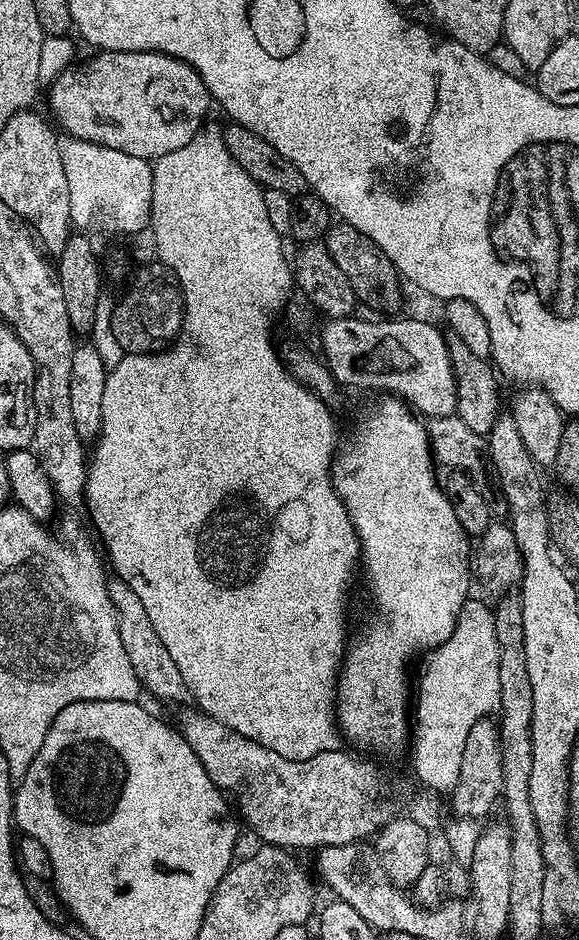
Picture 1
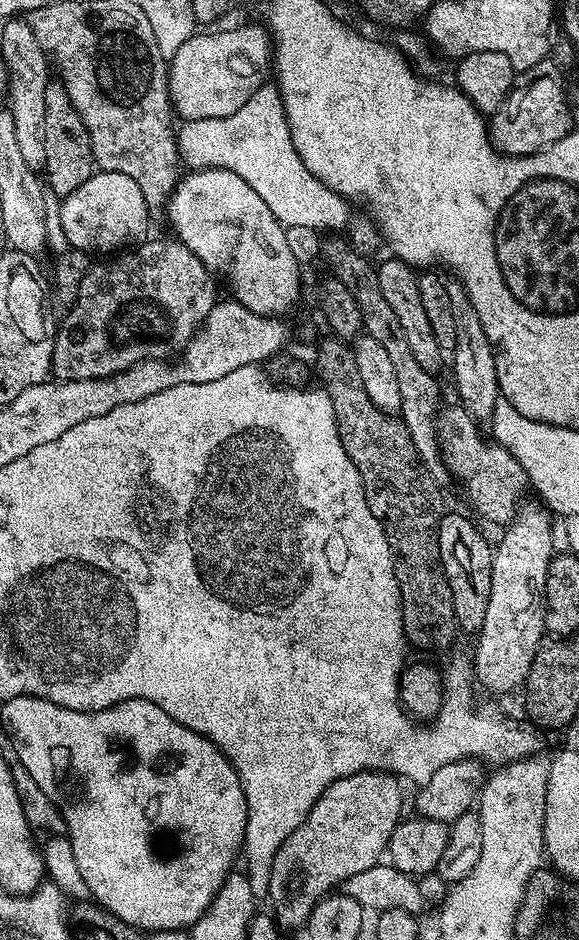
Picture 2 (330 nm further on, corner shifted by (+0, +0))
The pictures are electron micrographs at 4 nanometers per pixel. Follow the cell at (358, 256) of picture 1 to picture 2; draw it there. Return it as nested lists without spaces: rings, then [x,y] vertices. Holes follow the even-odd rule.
[[[459,406],[441,407],[436,418],[436,433],[440,439],[440,455],[447,466],[451,479],[457,480],[464,487],[468,500],[473,508],[486,520],[499,526],[512,523],[525,499],[524,491],[529,491],[530,485],[526,470],[495,440],[486,438],[480,433],[481,425],[473,420],[470,413]]]

